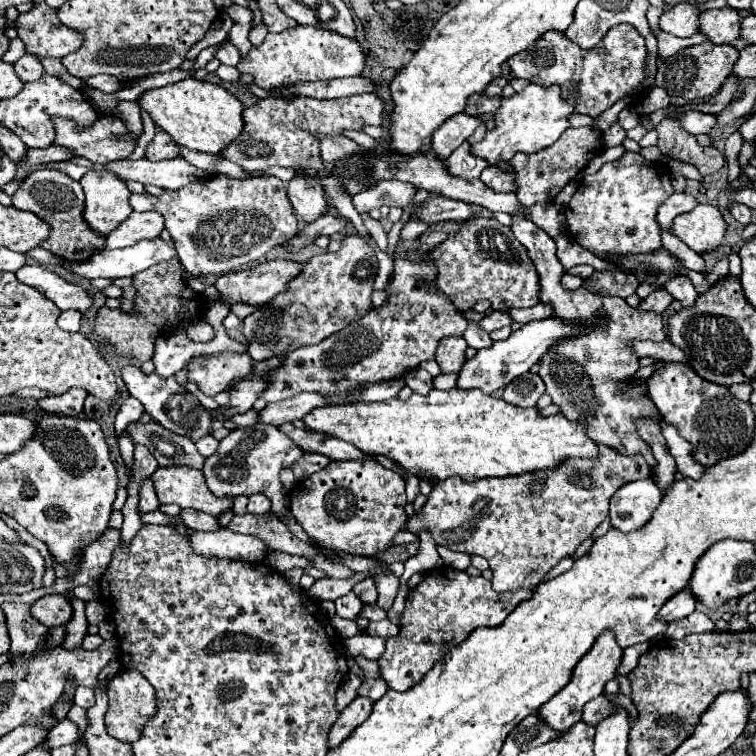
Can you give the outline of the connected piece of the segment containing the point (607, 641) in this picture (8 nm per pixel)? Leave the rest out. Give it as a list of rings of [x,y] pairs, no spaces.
[[[605,631],[601,635],[601,639],[597,639],[593,643],[589,653],[577,663],[571,681],[565,685],[565,691],[561,691],[561,695],[557,695],[557,699],[551,699],[549,703],[545,703],[545,707],[541,707],[541,717],[545,717],[549,727],[557,727],[557,731],[569,731],[577,721],[581,721],[583,705],[587,701],[591,701],[593,697],[603,693],[605,683],[615,677],[617,667],[621,663],[621,657],[623,657],[623,649],[617,645],[615,633]]]

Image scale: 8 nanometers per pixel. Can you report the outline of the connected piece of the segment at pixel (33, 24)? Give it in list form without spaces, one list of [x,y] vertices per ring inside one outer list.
[[[37,3],[29,13],[21,13],[15,21],[19,39],[27,53],[37,57],[65,57],[83,43],[83,35],[59,23],[57,11],[47,3]]]

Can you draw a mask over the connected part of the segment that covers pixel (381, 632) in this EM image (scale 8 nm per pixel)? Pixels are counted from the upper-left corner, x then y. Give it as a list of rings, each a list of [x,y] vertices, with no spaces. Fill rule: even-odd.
[[[389,619],[379,621],[379,623],[369,623],[369,625],[367,625],[367,633],[369,633],[369,635],[379,635],[379,637],[385,637],[385,639],[397,635],[397,631],[399,631],[399,627],[393,625]]]

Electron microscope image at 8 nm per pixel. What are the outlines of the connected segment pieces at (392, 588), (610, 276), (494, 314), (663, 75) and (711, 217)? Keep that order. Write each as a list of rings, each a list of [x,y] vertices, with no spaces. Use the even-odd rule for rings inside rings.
[[[381,573],[377,577],[373,577],[375,583],[377,583],[377,593],[379,593],[379,599],[377,599],[377,605],[387,611],[391,605],[393,605],[393,599],[397,595],[397,589],[399,589],[399,577],[391,575],[391,573]]]
[[[595,271],[591,277],[583,281],[587,291],[599,293],[599,295],[617,295],[627,299],[635,293],[639,287],[639,281],[633,273],[625,271]]]
[[[491,311],[479,321],[479,327],[483,331],[487,331],[487,333],[491,333],[495,329],[501,329],[505,325],[511,325],[511,319],[509,319],[509,315],[505,311]]]
[[[711,41],[693,45],[689,49],[679,51],[677,55],[657,63],[657,75],[655,75],[655,85],[663,87],[673,99],[683,99],[683,101],[705,101],[713,97],[723,81],[731,75],[733,63],[737,61],[739,51],[731,45],[713,45]]]
[[[697,205],[693,211],[677,215],[671,225],[671,233],[697,253],[719,247],[725,239],[725,231],[727,225],[713,205]]]

